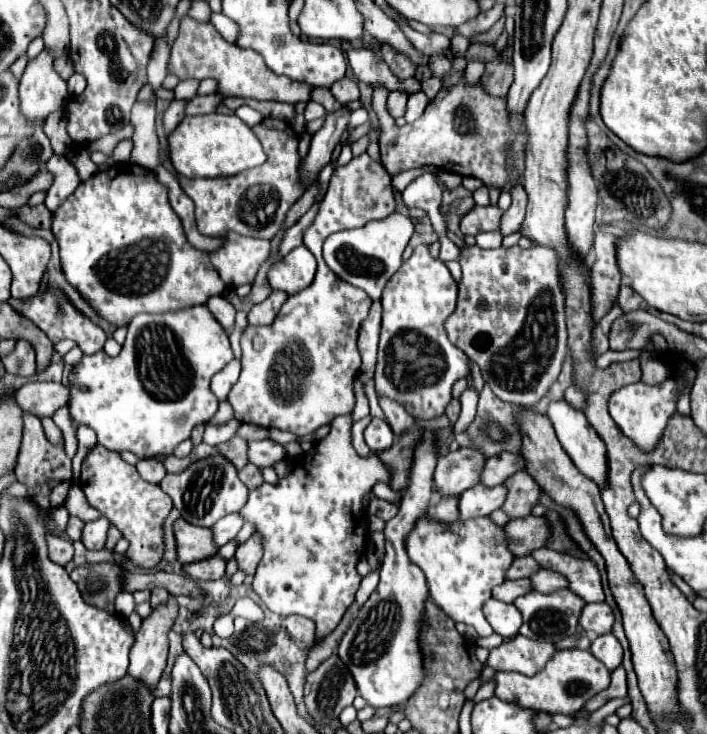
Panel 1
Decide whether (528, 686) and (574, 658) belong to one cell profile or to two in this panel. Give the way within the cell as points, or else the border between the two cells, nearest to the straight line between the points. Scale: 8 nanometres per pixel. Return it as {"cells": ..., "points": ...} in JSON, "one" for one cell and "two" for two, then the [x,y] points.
{"cells":"one","points":[[554,679]]}

